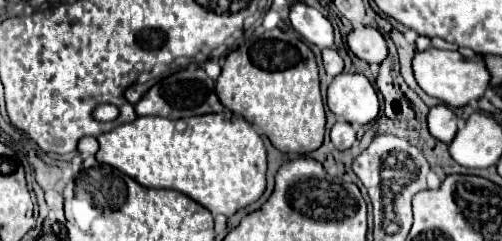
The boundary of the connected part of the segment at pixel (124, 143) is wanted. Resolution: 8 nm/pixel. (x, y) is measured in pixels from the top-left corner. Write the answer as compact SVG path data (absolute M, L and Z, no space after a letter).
M199 115L179 121L165 117L137 117L133 123L119 125L109 133L99 135L97 141L101 145L95 155L97 161L127 173L143 187L163 187L181 191L205 209L209 209L213 215L223 213L225 217L231 217L239 209L255 203L265 191L265 145L259 133L243 117L229 119L223 115Z

